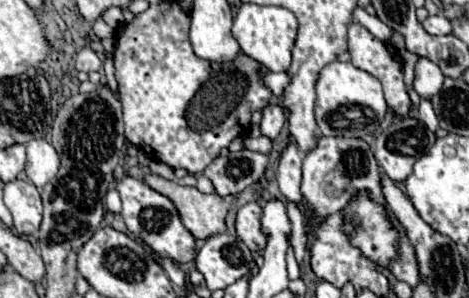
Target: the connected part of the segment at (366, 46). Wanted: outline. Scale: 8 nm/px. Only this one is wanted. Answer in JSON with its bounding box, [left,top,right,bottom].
[347,23,413,117]

